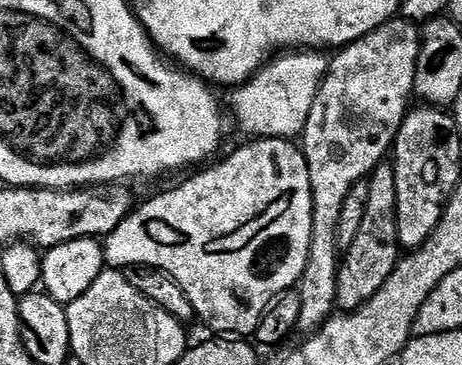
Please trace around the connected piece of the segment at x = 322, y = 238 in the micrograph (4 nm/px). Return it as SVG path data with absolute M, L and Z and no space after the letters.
M393 18L352 44L345 44L331 57L328 72L314 98L314 106L310 106L308 121L302 133L302 151L310 170L312 237L306 270L298 285L302 298L302 314L298 314L298 329L301 333L316 332L337 311L338 270L342 259L342 249L338 242L338 217L342 214L342 202L346 202L346 194L350 194L354 185L371 176L387 157L384 155L393 151L398 130L410 111L408 99L411 101L414 96L412 87L421 39L421 29L412 21Z

